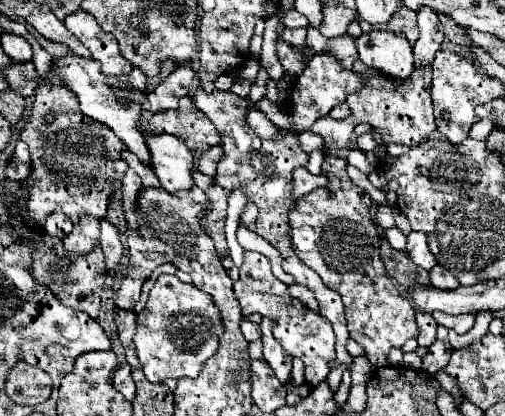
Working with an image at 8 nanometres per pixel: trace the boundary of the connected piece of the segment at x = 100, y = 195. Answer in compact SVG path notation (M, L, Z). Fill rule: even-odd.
M41 84L35 90L35 100L31 104L25 126L19 138L31 150L31 174L21 186L29 194L25 200L27 218L39 226L45 218L61 208L73 224L79 224L81 214L89 214L103 220L111 194L115 190L115 160L121 156L123 142L101 122L81 114L77 98L71 90L57 84ZM53 114L53 122L45 122L45 116Z

